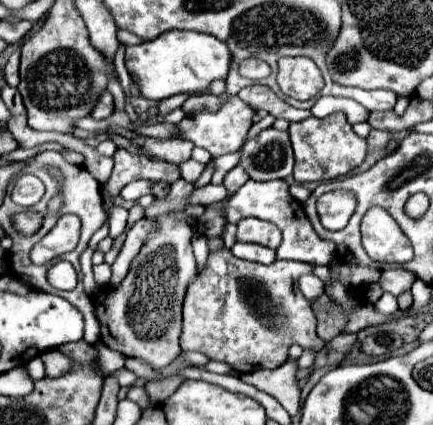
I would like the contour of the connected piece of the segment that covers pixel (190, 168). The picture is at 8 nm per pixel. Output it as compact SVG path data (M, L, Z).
M189 159L179 165L181 177L190 183L196 182L202 175L205 165Z

